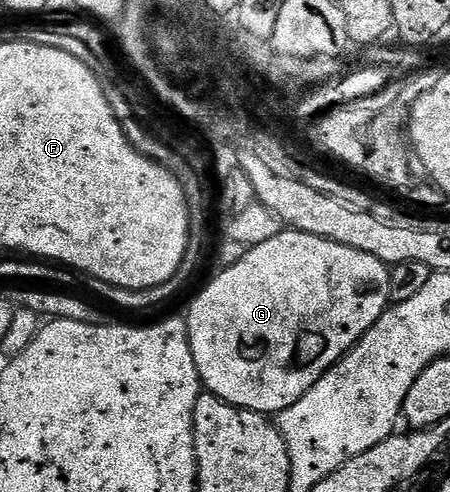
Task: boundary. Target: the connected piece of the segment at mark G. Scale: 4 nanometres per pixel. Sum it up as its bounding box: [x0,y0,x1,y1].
[185,230,392,414]

